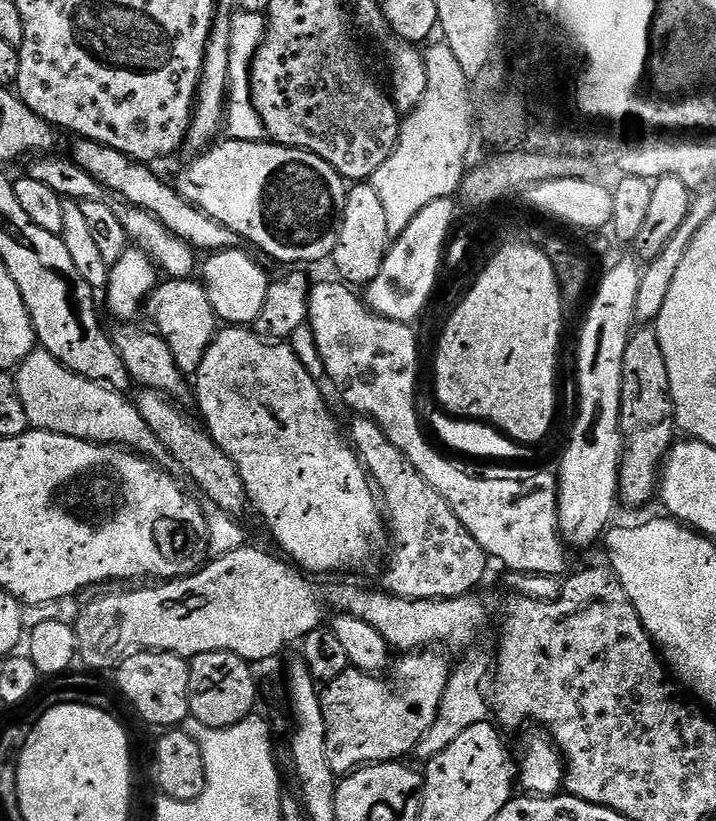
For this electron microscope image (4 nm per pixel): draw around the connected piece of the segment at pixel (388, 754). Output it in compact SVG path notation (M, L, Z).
M413 650L401 655L390 668L392 685L379 680L379 675L349 667L321 691L322 714L326 714L326 758L338 778L357 768L396 762L407 752L415 753L426 730L438 718L442 694L446 694L452 677L453 665L440 652Z

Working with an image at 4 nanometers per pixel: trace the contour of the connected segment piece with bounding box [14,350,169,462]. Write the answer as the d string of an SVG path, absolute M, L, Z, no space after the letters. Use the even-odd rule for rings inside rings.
M33 350L24 363L19 365L14 379L22 398L22 406L26 406L26 418L33 429L57 432L95 444L118 444L156 462L169 459L166 446L162 446L154 430L146 426L142 414L125 393L74 374L59 364L49 352Z

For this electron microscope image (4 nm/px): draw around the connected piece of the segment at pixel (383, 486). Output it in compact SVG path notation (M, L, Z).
M357 415L355 419L350 443L382 497L390 544L392 540L392 553L379 587L391 596L407 600L453 600L475 593L488 572L490 557L474 542L474 534L462 526L458 514L450 510L446 498L442 498L442 494L414 470L410 458L390 442L384 428L369 416Z

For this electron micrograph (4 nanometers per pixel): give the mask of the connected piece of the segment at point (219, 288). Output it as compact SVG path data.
M243 247L223 248L221 252L213 252L203 261L204 277L202 283L210 298L210 306L214 306L217 321L228 326L252 326L262 314L262 306L266 306L266 290L270 283L270 275L259 264L252 260L251 251L243 252Z

